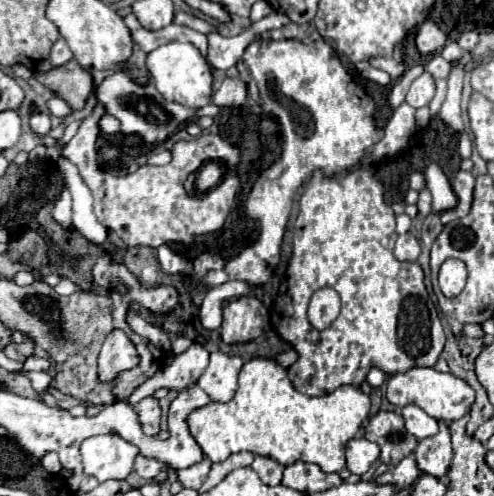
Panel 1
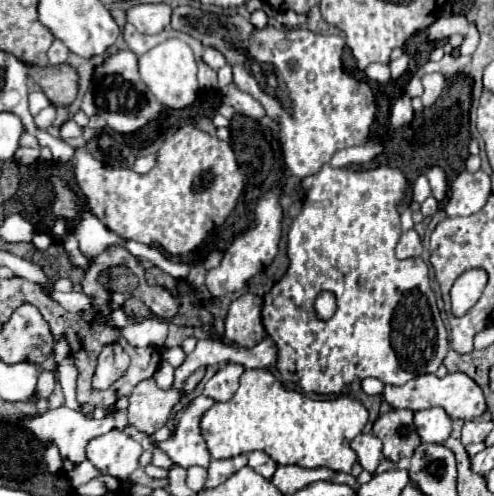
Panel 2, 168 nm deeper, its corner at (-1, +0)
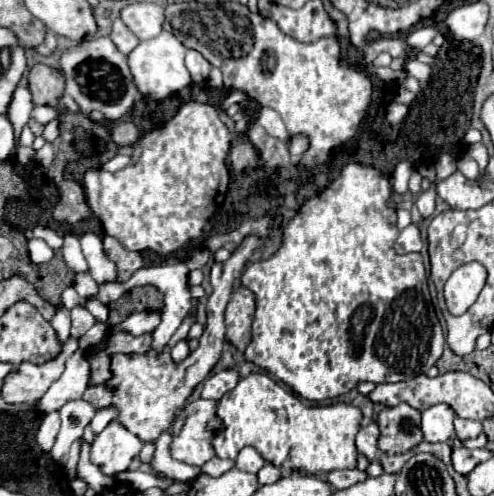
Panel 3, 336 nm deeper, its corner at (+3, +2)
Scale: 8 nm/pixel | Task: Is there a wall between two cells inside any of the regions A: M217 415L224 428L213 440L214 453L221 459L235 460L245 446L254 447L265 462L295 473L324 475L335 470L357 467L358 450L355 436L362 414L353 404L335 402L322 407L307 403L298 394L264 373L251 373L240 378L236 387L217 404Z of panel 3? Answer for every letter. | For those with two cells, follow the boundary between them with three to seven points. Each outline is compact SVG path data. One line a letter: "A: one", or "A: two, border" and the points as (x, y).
A: one

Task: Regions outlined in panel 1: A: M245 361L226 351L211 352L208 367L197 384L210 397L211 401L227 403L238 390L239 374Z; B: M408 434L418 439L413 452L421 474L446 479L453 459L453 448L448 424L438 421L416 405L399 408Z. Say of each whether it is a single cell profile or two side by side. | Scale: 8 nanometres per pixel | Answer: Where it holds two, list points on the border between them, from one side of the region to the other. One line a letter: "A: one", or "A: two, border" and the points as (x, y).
A: one
B: two, border (439, 421), (438, 431), (435, 434), (418, 441)

